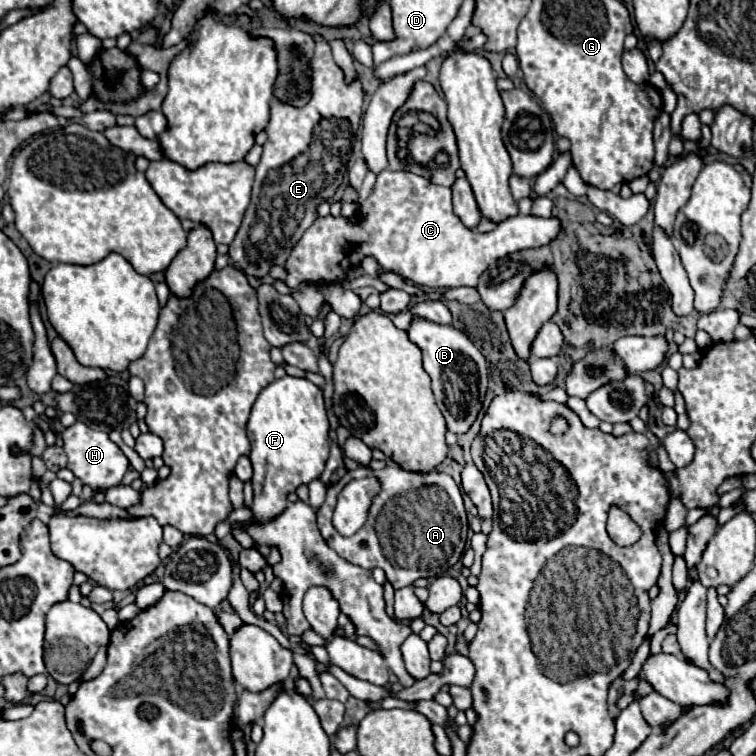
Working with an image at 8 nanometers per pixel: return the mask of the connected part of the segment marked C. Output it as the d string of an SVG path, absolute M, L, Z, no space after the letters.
M382 171L376 179L374 191L366 201L360 201L360 221L352 223L354 219L344 217L318 217L314 225L302 235L298 245L292 249L288 261L286 261L286 285L298 287L300 283L316 283L316 285L328 285L328 283L340 283L344 281L348 269L354 269L360 265L360 261L366 255L372 255L386 271L394 271L402 277L408 277L416 281L418 285L428 285L434 289L450 289L450 287L476 287L478 277L484 273L488 265L492 265L496 259L522 251L528 247L542 247L548 245L560 231L560 221L554 217L542 219L534 215L516 215L496 225L490 233L476 233L472 229L466 229L462 221L452 211L452 197L450 189L442 185L434 185L428 179L408 173L408 171Z

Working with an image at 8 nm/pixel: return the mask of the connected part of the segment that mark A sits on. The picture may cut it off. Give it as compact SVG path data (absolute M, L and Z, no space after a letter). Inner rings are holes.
M386 465L380 471L372 471L366 467L348 471L338 483L330 485L326 501L318 509L318 529L326 539L326 543L346 561L350 561L352 565L360 565L364 569L374 567L384 569L386 579L392 583L392 587L400 589L412 585L420 577L434 579L446 573L446 569L452 567L464 551L468 521L460 489L450 475L440 471L432 475L420 475L404 471L398 465ZM366 475L374 475L382 483L382 491L376 495L372 503L372 517L368 517L366 525L360 529L358 535L342 537L332 525L332 511L336 505L336 497L350 479Z

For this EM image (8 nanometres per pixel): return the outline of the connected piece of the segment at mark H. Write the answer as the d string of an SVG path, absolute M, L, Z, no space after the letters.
M76 421L72 427L64 429L60 433L62 441L64 441L64 451L68 455L68 469L86 485L90 485L92 489L100 489L100 487L114 487L120 483L120 479L124 477L124 473L128 471L130 461L126 459L126 455L118 449L118 445L114 445L106 433L102 431L94 431L90 427L86 427L84 423Z

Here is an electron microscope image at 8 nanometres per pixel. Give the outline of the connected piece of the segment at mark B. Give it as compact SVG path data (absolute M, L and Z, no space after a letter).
M414 317L406 333L410 341L422 349L424 371L432 379L432 391L442 415L446 417L448 429L452 433L466 433L482 409L482 399L486 395L488 369L484 355L474 347L466 333L452 325L438 325L422 317Z

